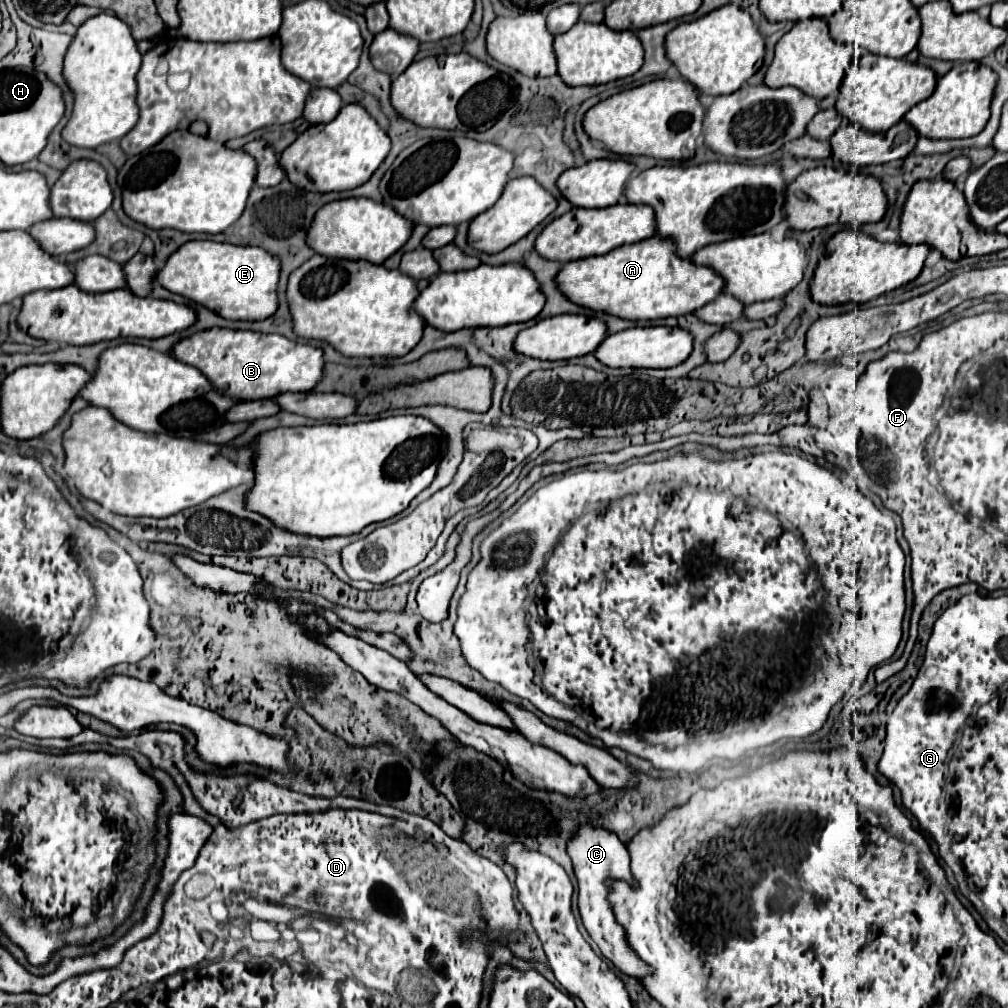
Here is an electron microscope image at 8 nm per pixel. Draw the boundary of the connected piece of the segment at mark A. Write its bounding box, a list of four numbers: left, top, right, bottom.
[557,235,723,321]

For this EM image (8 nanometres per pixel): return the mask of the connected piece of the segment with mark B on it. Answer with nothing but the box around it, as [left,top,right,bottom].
[171,329,323,401]

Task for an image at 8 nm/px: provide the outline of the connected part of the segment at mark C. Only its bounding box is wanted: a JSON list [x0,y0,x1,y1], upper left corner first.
[567,823,651,977]

